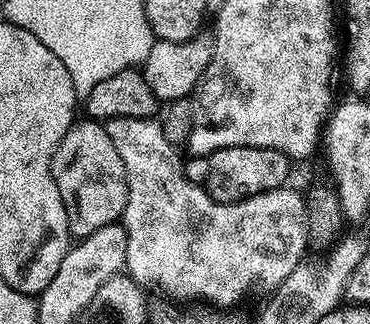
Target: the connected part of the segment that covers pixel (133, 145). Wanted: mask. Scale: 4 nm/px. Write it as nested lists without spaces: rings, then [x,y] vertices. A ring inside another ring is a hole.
[[[119,117],[106,120],[105,126],[109,133],[109,141],[113,141],[117,154],[121,157],[121,165],[125,165],[127,204],[123,210],[123,218],[121,220],[124,229],[127,230],[127,261],[125,271],[136,283],[140,285],[157,283],[171,295],[207,297],[209,300],[217,302],[214,304],[231,307],[233,306],[231,304],[237,302],[258,279],[264,279],[265,282],[271,283],[270,285],[278,285],[304,262],[303,250],[308,250],[309,244],[307,241],[305,199],[302,194],[300,196],[294,195],[293,192],[287,191],[288,188],[286,186],[281,186],[275,191],[266,191],[236,203],[218,203],[213,197],[209,197],[209,193],[205,193],[205,189],[201,189],[196,183],[187,179],[184,160],[182,158],[179,160],[180,152],[169,141],[165,141],[162,122],[156,121],[154,118]]]

